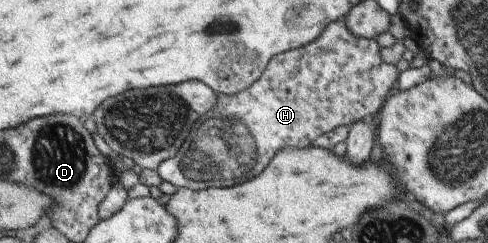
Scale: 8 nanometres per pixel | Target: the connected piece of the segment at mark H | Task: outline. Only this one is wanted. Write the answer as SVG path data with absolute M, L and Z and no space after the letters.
M344 21L330 23L326 33L322 33L314 43L274 57L261 80L250 89L234 95L219 95L218 105L202 117L176 157L166 159L158 167L158 175L178 190L230 188L261 176L282 149L304 149L312 146L322 135L329 136L336 129L352 127L376 115L385 105L386 93L396 77L396 69L392 64L386 65L380 51L376 39L356 37Z

